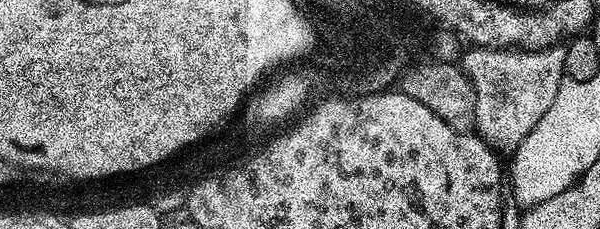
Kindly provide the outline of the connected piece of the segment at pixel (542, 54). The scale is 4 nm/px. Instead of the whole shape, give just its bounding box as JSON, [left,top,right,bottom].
[458,45,565,153]

